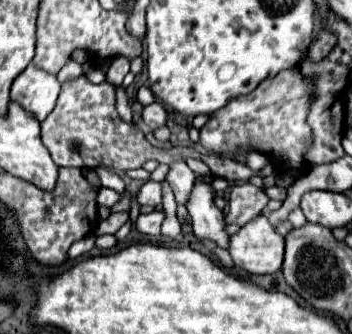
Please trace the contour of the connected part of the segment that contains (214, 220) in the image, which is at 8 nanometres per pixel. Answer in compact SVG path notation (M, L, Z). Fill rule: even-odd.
M197 182L189 196L187 210L193 218L193 234L199 240L211 240L219 248L229 248L229 232L223 212L213 204L211 184Z

